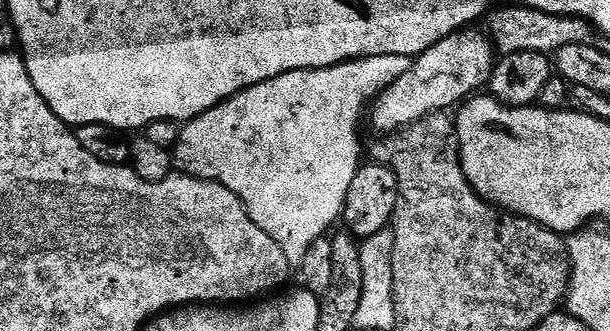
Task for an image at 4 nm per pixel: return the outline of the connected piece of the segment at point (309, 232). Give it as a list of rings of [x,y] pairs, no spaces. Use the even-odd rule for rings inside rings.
[[[404,55],[357,57],[355,61],[345,61],[339,65],[324,67],[323,69],[288,71],[284,75],[276,75],[276,79],[268,79],[264,83],[256,83],[252,87],[240,91],[234,97],[222,101],[215,109],[210,109],[204,115],[194,117],[190,121],[185,122],[182,125],[180,139],[174,144],[172,150],[174,164],[185,176],[199,177],[203,183],[219,181],[221,185],[228,187],[228,191],[232,191],[232,195],[236,195],[245,203],[248,215],[252,215],[256,227],[268,231],[268,235],[272,235],[272,239],[276,239],[276,243],[280,243],[284,255],[288,255],[291,263],[301,263],[308,255],[311,247],[322,237],[327,236],[335,228],[335,226],[333,227],[334,224],[339,224],[348,189],[352,187],[352,179],[356,179],[356,171],[360,164],[358,153],[354,150],[354,144],[358,141],[358,120],[361,117],[363,120],[364,114],[367,112],[371,102],[381,95],[389,85],[396,83],[396,79],[400,79],[400,75],[404,75],[404,71],[408,71],[411,64],[411,58]]]

